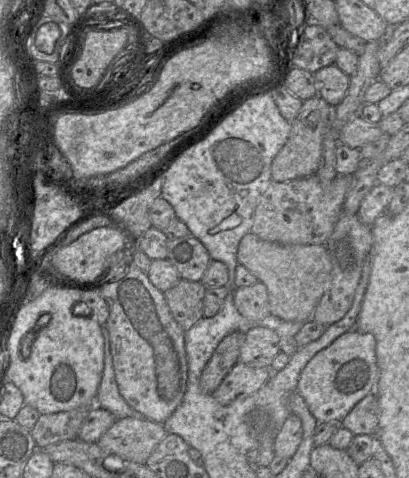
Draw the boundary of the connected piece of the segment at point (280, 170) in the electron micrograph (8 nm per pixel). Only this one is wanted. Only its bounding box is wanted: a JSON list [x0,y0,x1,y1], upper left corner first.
[272,95,333,182]

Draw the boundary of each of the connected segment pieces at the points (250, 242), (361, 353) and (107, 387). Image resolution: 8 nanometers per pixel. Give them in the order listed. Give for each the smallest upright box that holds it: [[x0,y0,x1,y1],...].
[[238,232,332,323],[297,329,377,422],[96,325,146,419]]

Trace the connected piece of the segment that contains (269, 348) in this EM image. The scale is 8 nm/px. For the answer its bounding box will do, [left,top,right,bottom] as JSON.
[239,326,280,368]

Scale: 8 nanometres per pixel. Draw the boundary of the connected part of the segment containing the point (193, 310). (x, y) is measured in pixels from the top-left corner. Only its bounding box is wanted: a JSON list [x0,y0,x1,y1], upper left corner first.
[164,279,206,331]

